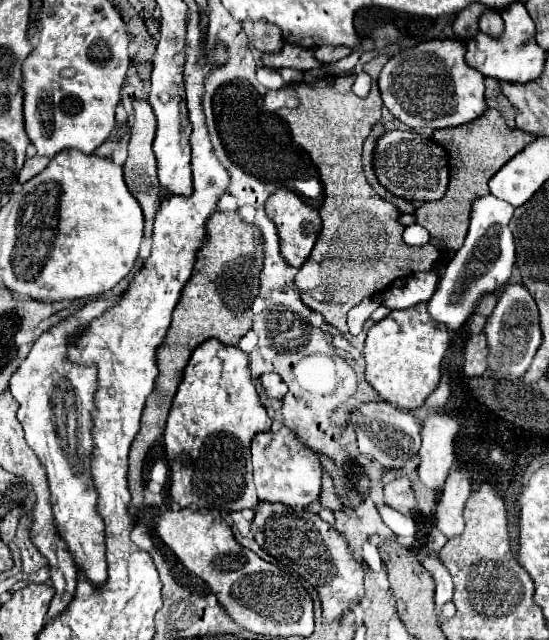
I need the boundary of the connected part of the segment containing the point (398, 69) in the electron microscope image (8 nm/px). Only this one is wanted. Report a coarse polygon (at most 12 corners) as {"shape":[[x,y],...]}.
{"shape":[[432,39],[380,73],[410,129],[458,127],[486,111],[464,43]]}

